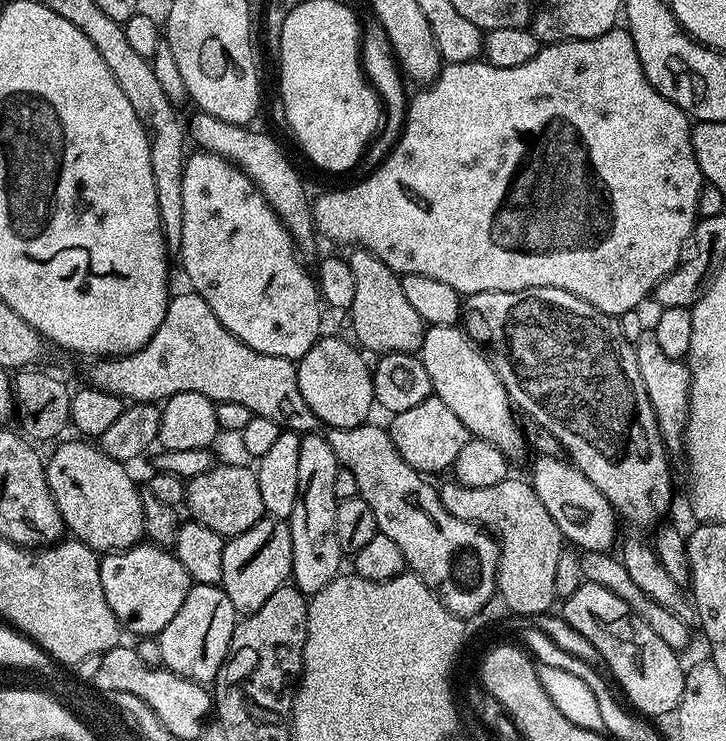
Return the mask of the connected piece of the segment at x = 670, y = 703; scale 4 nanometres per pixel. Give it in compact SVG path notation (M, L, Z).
M587 582L580 584L563 604L562 617L566 623L598 650L603 663L612 671L611 679L620 683L625 696L623 699L629 705L632 703L631 707L637 713L645 712L640 713L645 717L675 713L684 689L685 665L680 665L678 653L666 646L666 642L662 642L646 622L642 622L635 610L626 606L618 594L606 590L606 586Z

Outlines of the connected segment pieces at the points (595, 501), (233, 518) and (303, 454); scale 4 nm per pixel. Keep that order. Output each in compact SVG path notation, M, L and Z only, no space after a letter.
M550 455L534 459L530 483L565 541L584 552L611 551L617 543L618 517L605 495L569 461Z
M217 463L206 474L198 474L193 480L186 484L186 508L192 511L191 519L202 526L210 526L219 536L231 538L250 530L254 522L258 522L264 515L262 506L262 494L258 491L256 473L251 467L243 468L240 464L220 464Z
M319 431L301 435L298 446L298 498L287 522L292 535L291 579L305 594L322 590L342 572L342 553L336 533L338 501L334 494L334 474L338 474L340 467L327 435Z

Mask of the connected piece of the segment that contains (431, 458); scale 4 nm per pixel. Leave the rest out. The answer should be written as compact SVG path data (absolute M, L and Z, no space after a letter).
M435 394L426 398L418 406L411 407L391 417L392 424L387 425L390 438L394 446L402 454L402 458L410 467L421 474L433 474L432 472L444 472L453 467L462 454L462 446L470 439L468 427L438 398Z

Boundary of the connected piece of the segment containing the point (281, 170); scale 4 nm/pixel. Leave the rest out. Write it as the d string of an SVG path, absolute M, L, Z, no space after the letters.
M199 110L193 113L193 116L186 120L186 132L191 143L193 140L197 149L222 156L242 169L287 226L297 251L305 259L310 260L316 252L316 240L318 241L310 196L308 200L304 180L300 177L299 170L288 161L287 154L280 149L279 142L264 132L255 132L255 127L222 122L222 118L214 118L214 114L206 114Z

